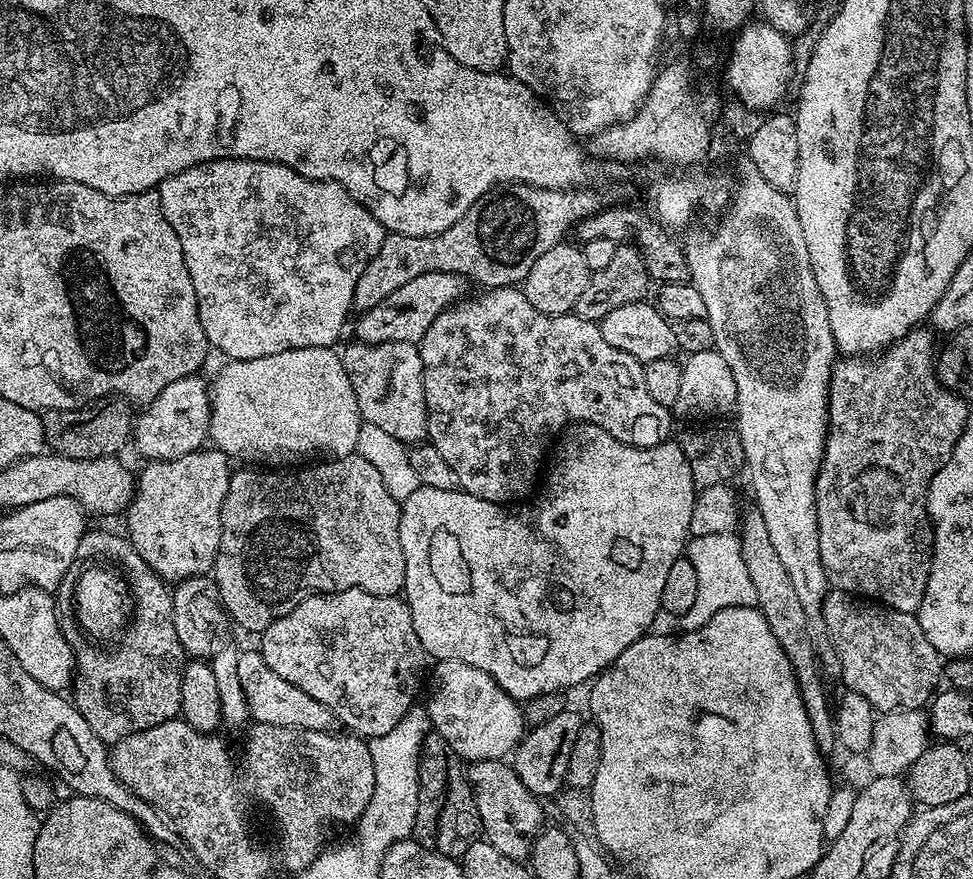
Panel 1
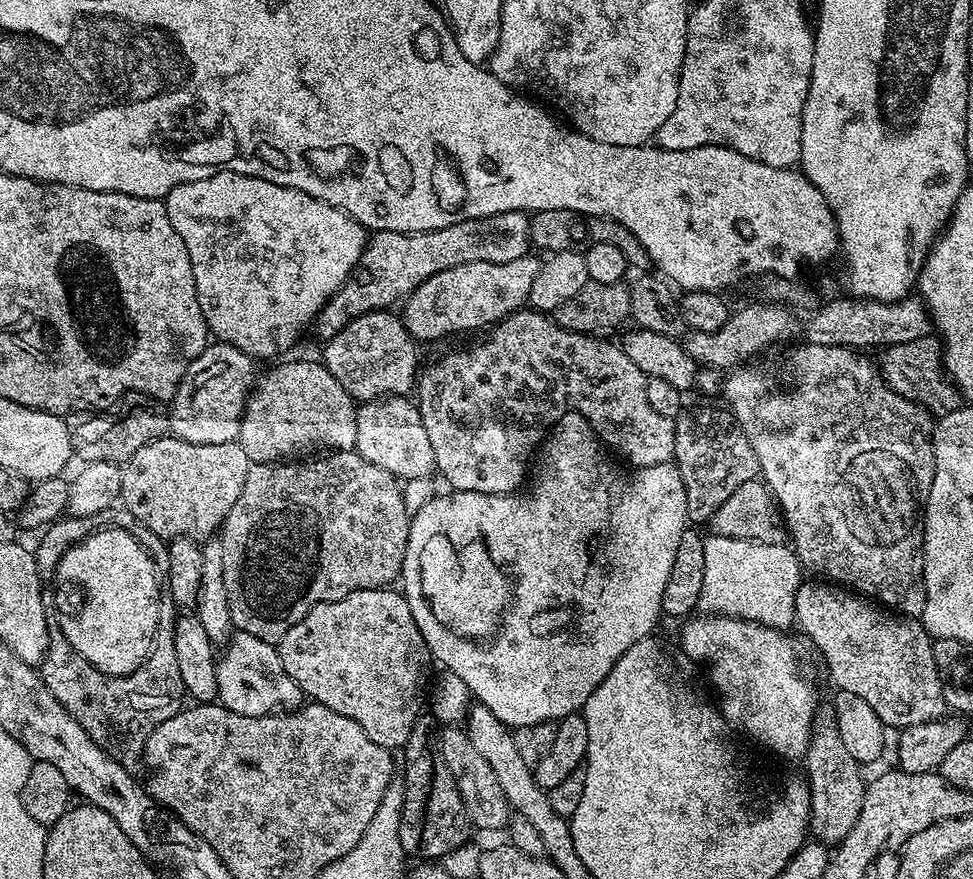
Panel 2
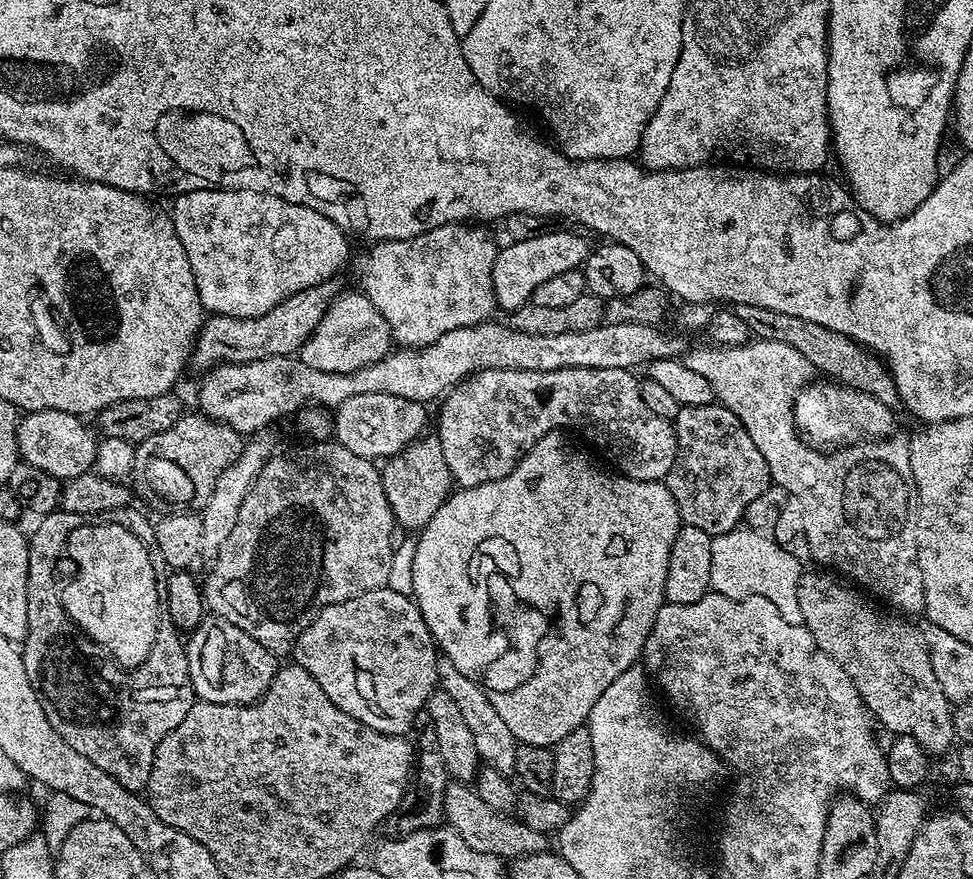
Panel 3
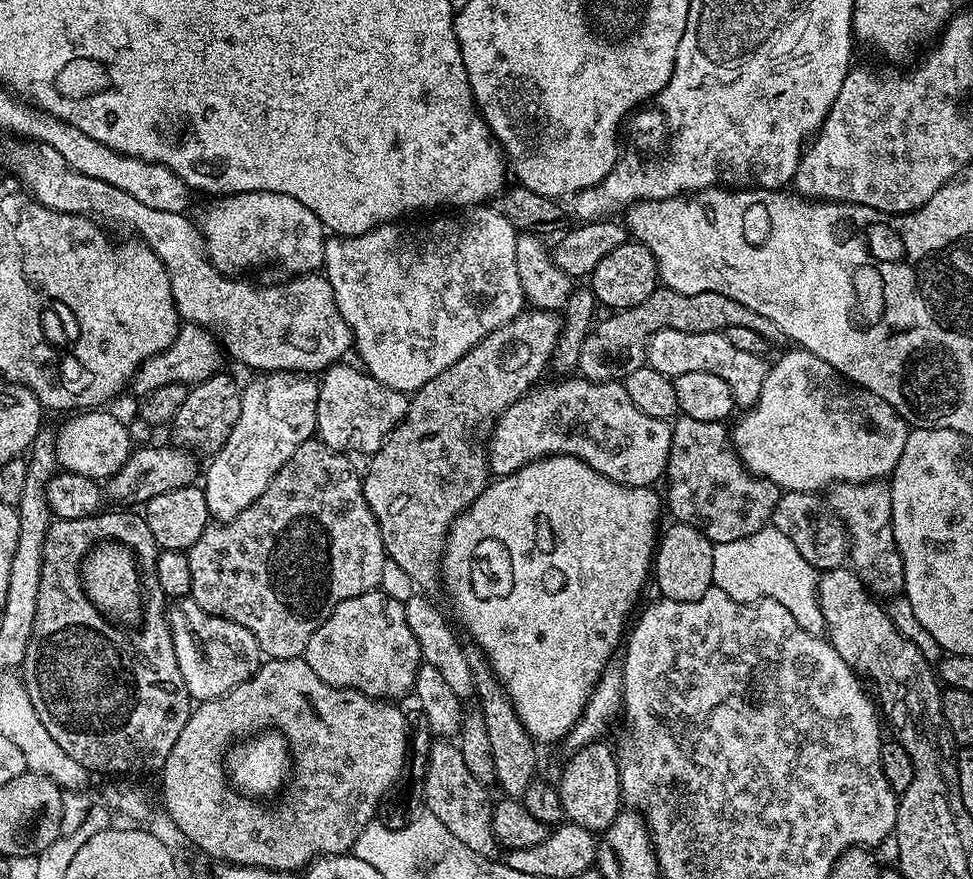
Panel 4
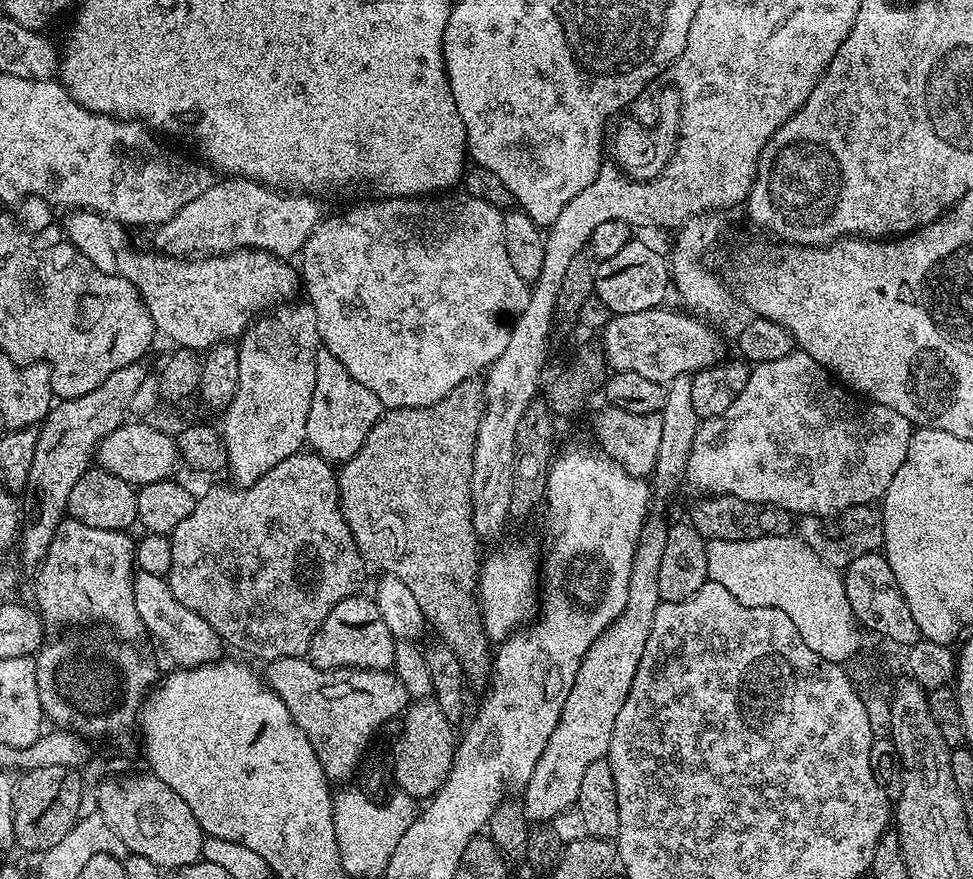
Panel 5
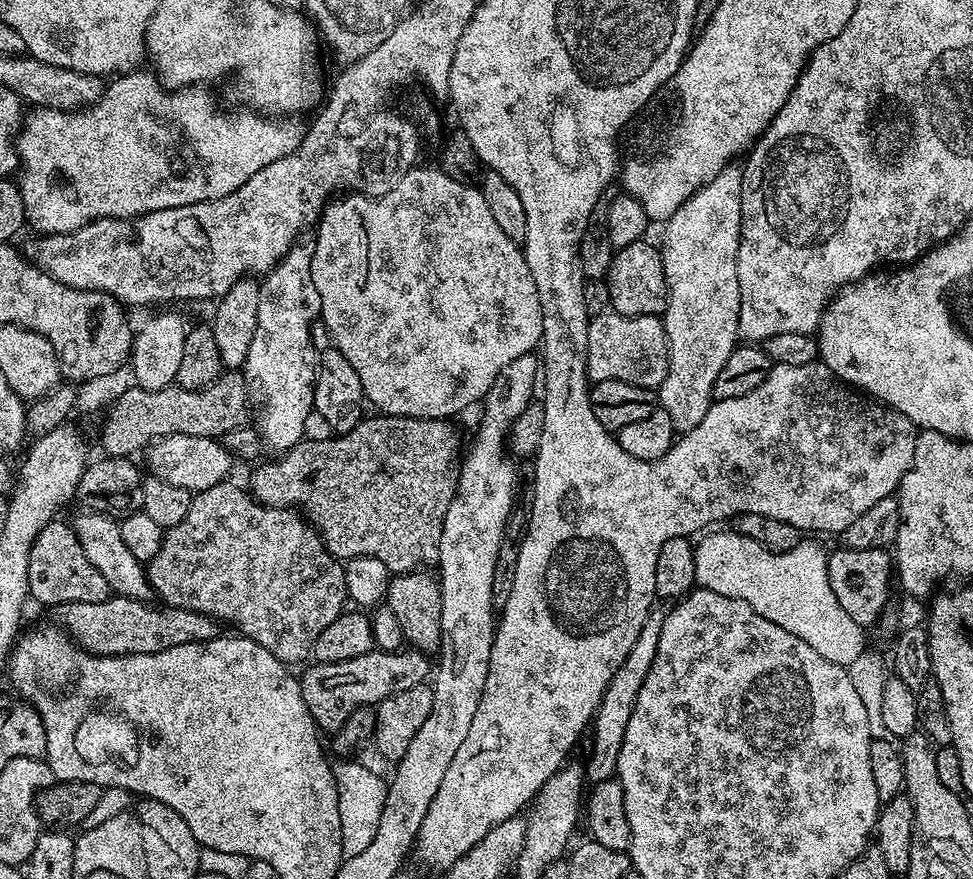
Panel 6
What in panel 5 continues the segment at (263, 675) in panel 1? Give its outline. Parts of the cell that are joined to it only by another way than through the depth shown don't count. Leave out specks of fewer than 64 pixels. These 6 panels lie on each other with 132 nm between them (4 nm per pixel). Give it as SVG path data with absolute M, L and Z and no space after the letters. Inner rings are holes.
M137 571L132 581L134 582L134 606L138 606L143 631L149 632L164 647L164 652L173 660L173 665L181 668L197 668L221 659L220 635L212 629L210 622L206 622L206 618L194 614L194 610L182 606L182 602L174 598L174 590L170 590L165 577Z

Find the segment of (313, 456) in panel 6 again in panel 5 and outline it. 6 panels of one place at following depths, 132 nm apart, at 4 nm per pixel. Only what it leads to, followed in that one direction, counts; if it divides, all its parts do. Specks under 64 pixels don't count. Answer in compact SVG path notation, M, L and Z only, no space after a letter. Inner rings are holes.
M473 378L454 386L446 398L434 402L430 406L421 408L393 408L385 411L380 420L366 434L366 440L362 443L361 449L353 457L343 462L338 472L340 481L340 508L344 511L346 522L350 526L352 536L356 540L358 550L363 554L365 561L377 564L387 575L394 578L402 578L407 588L414 593L418 606L422 606L422 614L425 621L437 632L439 643L445 644L462 662L465 681L476 688L483 689L486 681L492 674L492 657L494 655L493 645L490 643L484 619L480 617L480 605L478 603L478 556L476 560L476 543L478 537L472 525L472 471L474 470L474 446L478 438L478 430L484 417L484 385L479 379Z

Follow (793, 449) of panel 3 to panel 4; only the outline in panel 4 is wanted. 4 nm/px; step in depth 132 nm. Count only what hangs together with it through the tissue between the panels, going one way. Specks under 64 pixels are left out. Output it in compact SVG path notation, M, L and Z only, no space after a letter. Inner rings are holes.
M658 330L648 339L646 353L647 367L658 370L667 376L691 374L694 370L703 370L706 374L715 374L723 378L726 386L730 386L730 394L734 394L737 405L755 405L758 394L762 394L762 382L766 382L770 364L764 356L749 354L738 350L727 340L722 332L694 334L686 330ZM884 480L861 484L834 484L826 492L826 503L848 532L848 560L865 588L877 598L896 598L904 591L902 558L894 542L892 529L892 489Z

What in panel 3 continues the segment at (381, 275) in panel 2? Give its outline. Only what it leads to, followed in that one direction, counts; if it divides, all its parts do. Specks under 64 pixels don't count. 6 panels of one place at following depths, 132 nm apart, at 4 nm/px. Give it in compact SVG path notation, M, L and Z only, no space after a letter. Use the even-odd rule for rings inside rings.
M331 279L318 286L310 286L310 290L302 290L298 294L278 302L278 306L274 306L274 310L268 310L266 314L262 314L258 318L230 318L229 316L209 315L196 336L196 345L192 348L191 367L193 369L196 367L197 373L203 374L208 369L216 367L217 364L245 364L271 356L290 356L299 353L300 347L307 342L310 334L314 334L318 322L322 322L329 304L341 295L342 288L339 288L336 283L335 279Z

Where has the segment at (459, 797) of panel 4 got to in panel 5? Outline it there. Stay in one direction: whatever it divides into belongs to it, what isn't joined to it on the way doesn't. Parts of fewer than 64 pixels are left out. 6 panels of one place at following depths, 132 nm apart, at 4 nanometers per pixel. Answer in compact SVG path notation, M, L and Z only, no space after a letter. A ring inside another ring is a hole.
M420 698L409 703L402 713L404 725L392 752L392 768L396 771L399 791L405 792L417 802L431 798L444 785L452 769L458 743L454 726L442 714L442 710L431 698Z

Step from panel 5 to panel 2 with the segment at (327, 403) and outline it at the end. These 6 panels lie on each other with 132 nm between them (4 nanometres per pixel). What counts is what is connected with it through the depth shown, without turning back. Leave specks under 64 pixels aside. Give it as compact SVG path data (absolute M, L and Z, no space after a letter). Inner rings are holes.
M403 396L373 398L356 410L355 451L368 462L390 471L397 479L424 480L436 472L434 449L422 426L422 414L411 399Z

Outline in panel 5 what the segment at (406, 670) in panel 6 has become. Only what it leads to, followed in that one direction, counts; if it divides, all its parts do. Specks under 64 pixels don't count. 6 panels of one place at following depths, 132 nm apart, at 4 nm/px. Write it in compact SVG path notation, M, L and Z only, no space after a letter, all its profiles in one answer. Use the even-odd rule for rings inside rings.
M295 656L294 658L278 658L277 660L267 661L266 683L272 692L278 698L282 698L282 702L286 702L286 710L290 710L290 714L294 718L294 722L298 722L298 726L302 726L302 734L306 734L306 738L310 738L310 746L314 746L314 754L318 754L318 762L322 762L322 770L328 776L329 781L344 780L340 782L348 782L352 775L356 772L356 767L360 764L360 759L364 756L364 751L368 748L368 743L376 736L376 731L383 724L388 724L392 719L399 717L404 709L410 703L410 697L406 686L402 686L402 682L397 678L395 672L382 668L319 668L314 666L311 660L303 656Z

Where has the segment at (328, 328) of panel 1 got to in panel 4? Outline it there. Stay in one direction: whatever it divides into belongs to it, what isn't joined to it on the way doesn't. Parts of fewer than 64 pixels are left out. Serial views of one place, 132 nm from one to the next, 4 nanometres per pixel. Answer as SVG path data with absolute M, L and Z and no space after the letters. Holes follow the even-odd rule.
M233 192L231 194L224 194L224 195L221 195L219 198L212 198L209 200L212 200L212 201L210 201L209 204L206 205L205 208L202 209L201 212L197 214L197 216L194 216L194 220L195 220L195 223L199 227L201 238L204 239L204 251L207 252L208 259L211 260L212 263L215 264L216 267L219 268L221 272L223 272L225 274L236 274L236 273L239 273L239 272L236 272L239 270L239 268L252 268L255 266L255 264L262 263L263 260L277 260L277 262L280 263L281 266L284 267L286 271L288 271L288 272L285 272L288 274L312 274L312 273L315 273L317 271L317 269L319 269L321 267L321 265L323 265L324 242L326 239L325 226L324 226L323 222L321 222L319 220L319 218L316 217L316 215L314 214L314 210L306 210L306 206L302 206L302 202L298 202L298 198L290 198L290 194L274 194L273 192Z

